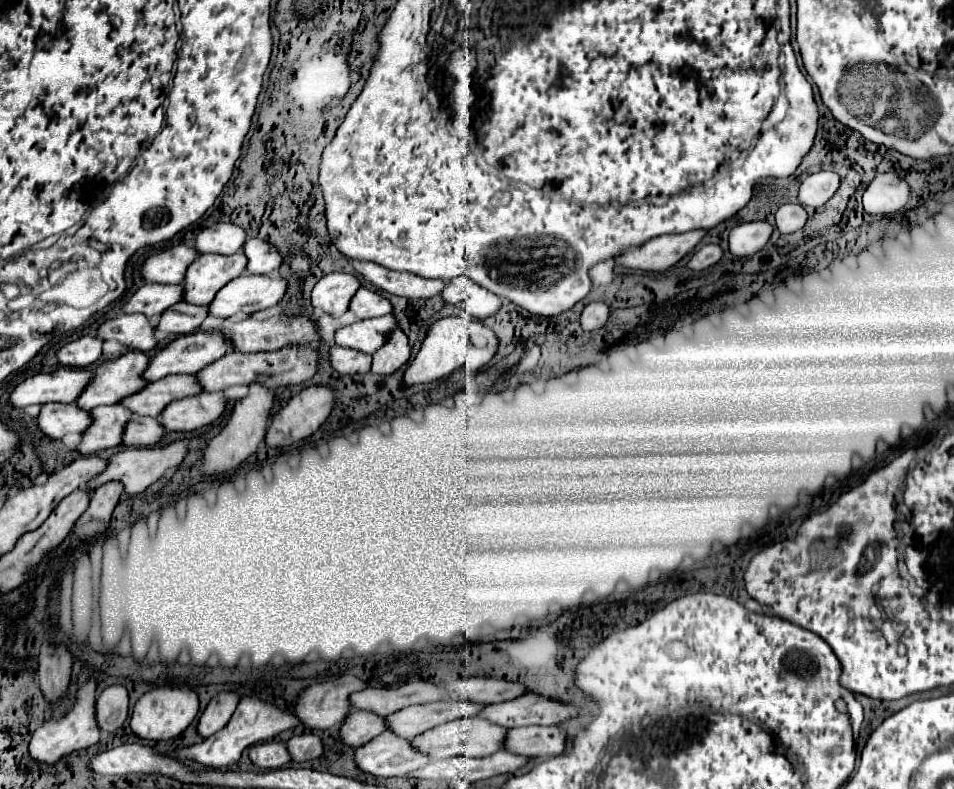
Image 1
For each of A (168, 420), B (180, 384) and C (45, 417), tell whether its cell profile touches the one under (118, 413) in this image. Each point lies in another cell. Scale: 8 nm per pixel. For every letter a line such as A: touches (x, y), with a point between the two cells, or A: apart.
A: apart
B: touches (127, 408)
C: touches (92, 420)

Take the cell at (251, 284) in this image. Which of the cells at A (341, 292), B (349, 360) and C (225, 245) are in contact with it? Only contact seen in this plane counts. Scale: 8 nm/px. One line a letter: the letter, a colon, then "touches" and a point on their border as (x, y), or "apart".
A: apart
B: apart
C: apart

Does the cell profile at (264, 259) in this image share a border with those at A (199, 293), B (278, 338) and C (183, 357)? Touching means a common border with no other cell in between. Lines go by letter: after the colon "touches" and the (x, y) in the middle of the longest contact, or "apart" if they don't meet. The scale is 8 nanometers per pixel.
A: touches (246, 259)
B: apart
C: apart

